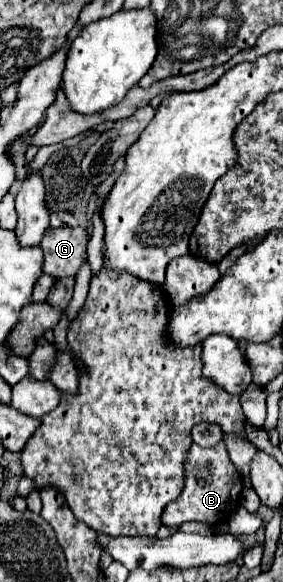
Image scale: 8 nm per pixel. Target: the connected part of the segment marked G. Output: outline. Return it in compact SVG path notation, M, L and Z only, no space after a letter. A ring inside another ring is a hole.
M60 227L46 229L40 243L44 251L42 271L50 277L74 277L80 265L86 261L88 235L82 227Z

